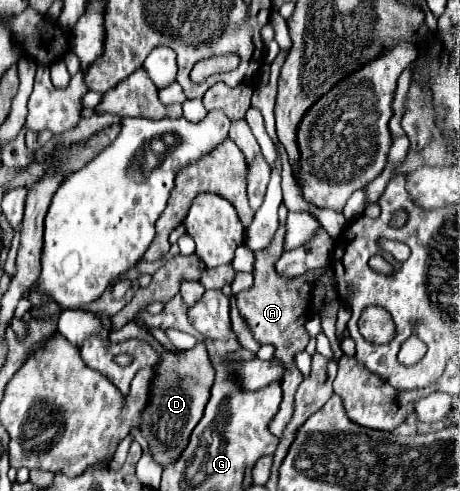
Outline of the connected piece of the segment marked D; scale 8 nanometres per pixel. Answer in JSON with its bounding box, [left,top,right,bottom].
[109,322,215,466]

